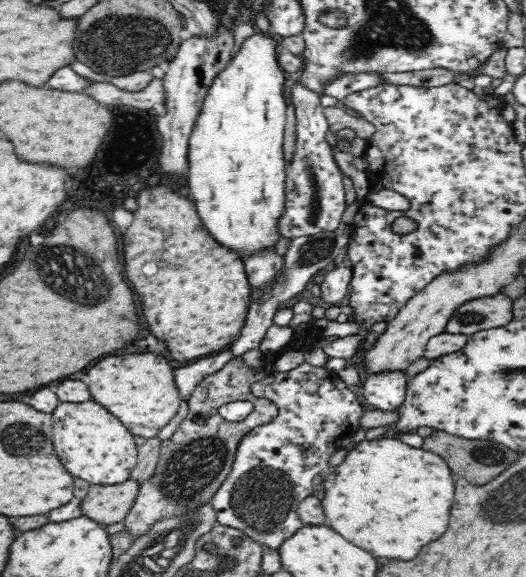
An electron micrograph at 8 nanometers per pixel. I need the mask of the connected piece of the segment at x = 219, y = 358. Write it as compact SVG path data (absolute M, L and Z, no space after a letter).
M228 348L215 354L196 359L196 362L192 364L175 369L174 380L176 381L180 398L188 400L189 395L193 393L193 389L197 387L197 383L205 375L219 371L232 357L232 351Z

